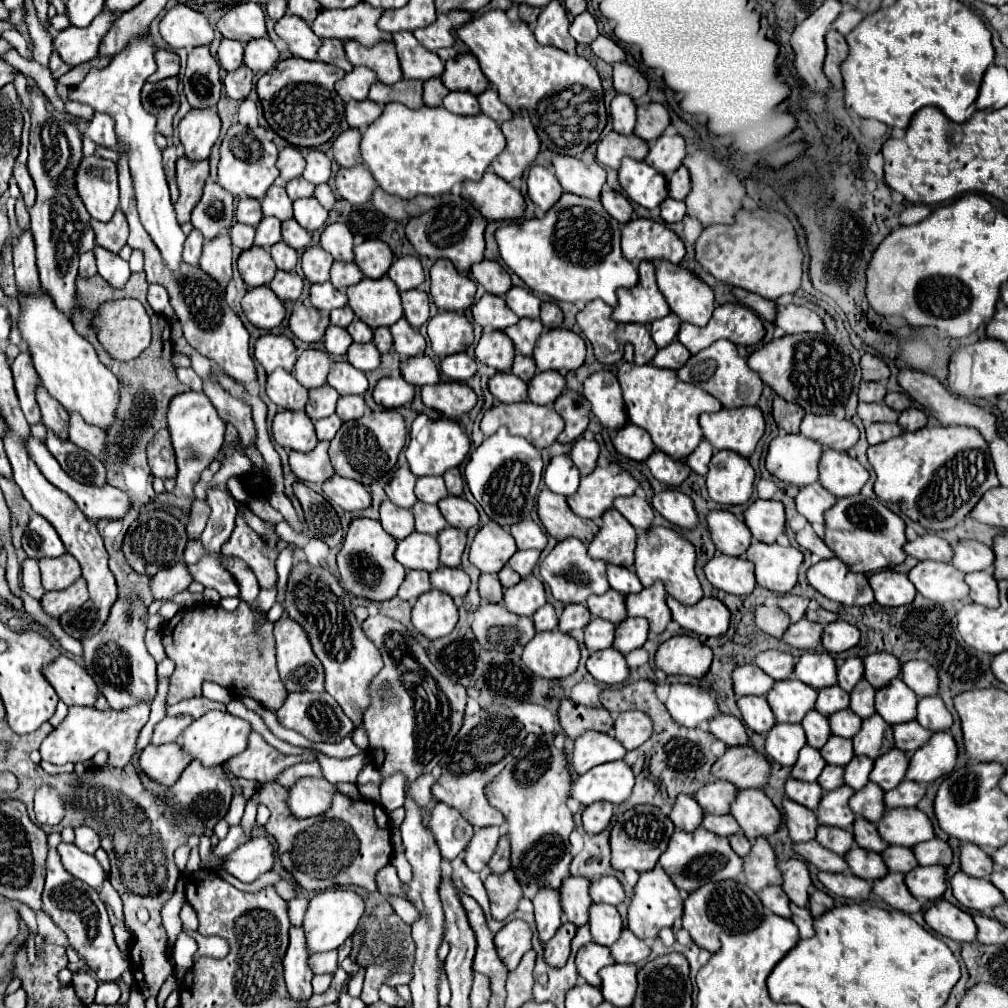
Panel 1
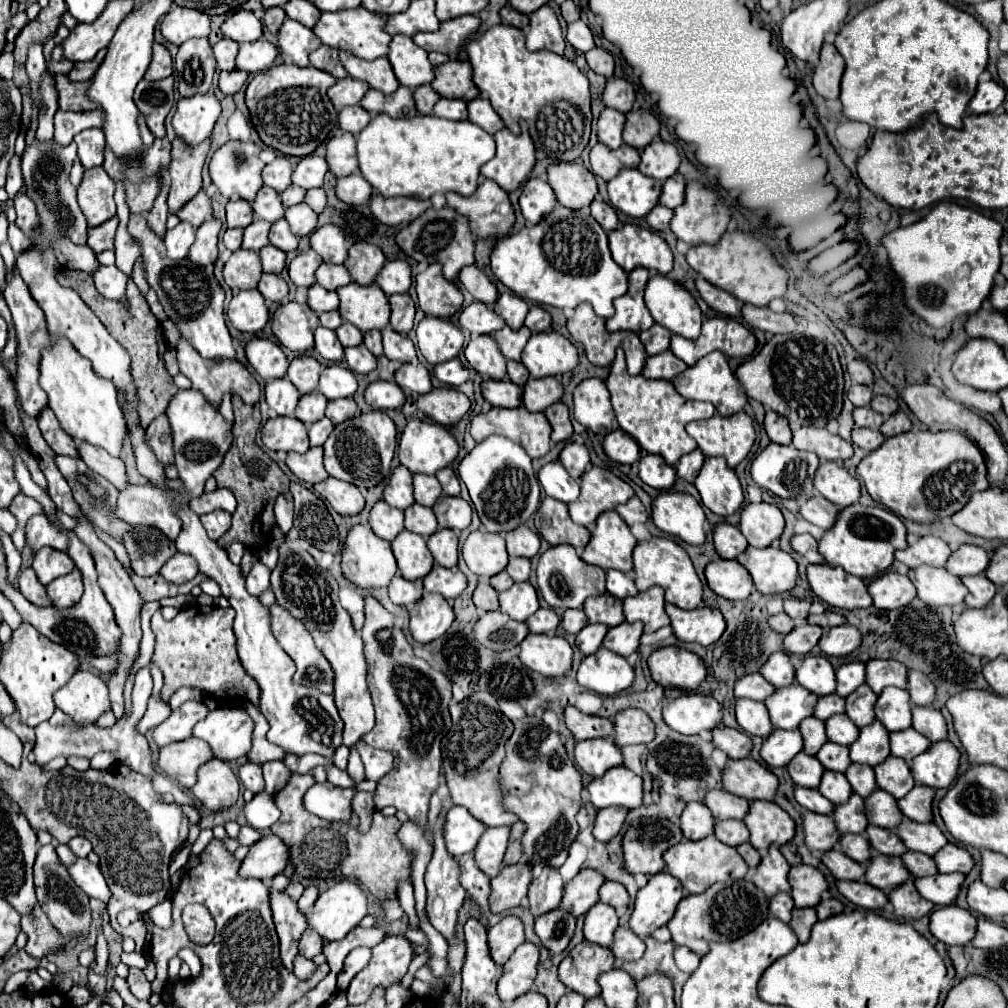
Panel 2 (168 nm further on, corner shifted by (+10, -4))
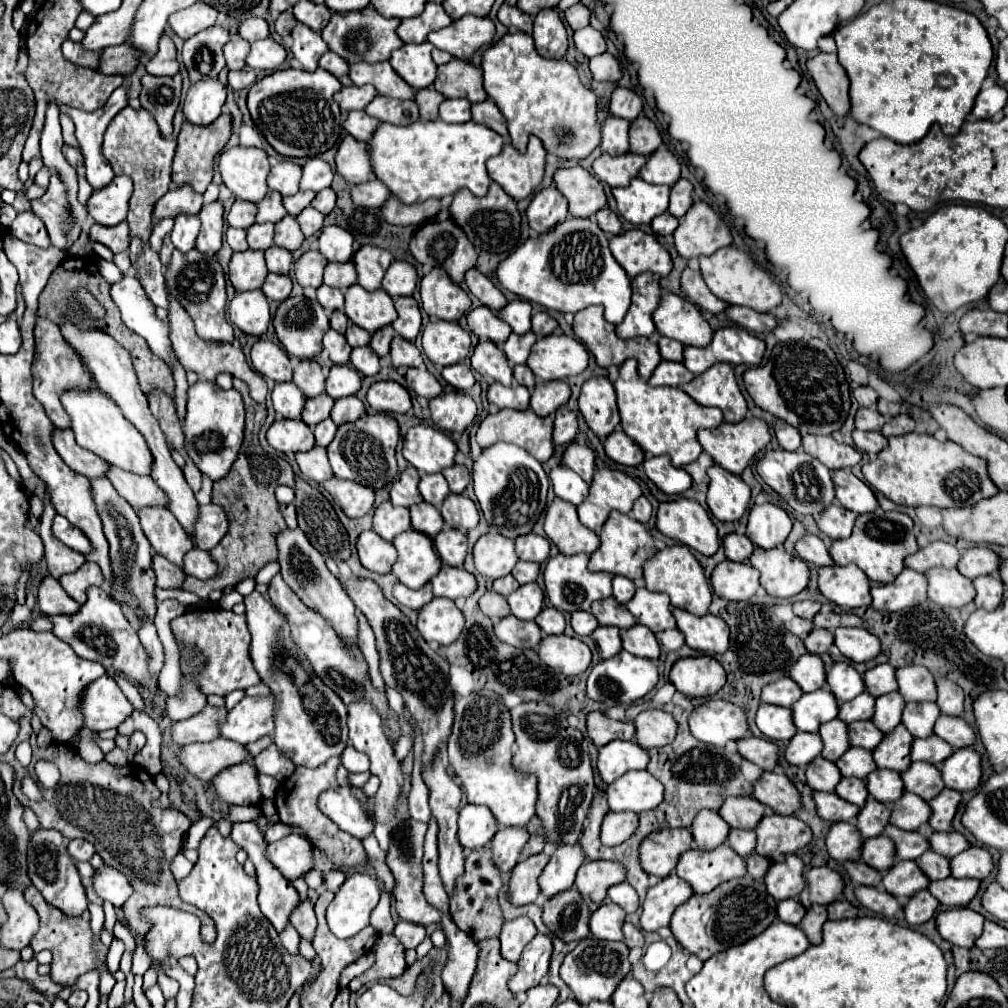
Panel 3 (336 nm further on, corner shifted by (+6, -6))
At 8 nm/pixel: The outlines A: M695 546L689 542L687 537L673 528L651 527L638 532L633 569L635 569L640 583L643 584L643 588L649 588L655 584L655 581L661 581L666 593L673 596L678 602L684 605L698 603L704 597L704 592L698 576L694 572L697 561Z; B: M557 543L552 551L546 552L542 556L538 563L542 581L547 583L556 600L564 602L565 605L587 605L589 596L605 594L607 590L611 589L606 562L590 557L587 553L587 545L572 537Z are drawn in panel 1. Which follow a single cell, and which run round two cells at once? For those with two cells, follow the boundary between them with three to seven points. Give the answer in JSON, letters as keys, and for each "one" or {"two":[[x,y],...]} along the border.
{"A":"one","B":"one"}

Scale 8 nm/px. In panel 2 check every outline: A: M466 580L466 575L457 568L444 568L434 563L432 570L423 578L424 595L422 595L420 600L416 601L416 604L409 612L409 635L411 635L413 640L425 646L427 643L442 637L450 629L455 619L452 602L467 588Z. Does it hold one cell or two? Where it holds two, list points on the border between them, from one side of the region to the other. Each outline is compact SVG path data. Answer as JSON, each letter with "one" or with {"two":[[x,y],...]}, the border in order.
{"A":{"two":[[425,591],[436,592],[451,602]]}}

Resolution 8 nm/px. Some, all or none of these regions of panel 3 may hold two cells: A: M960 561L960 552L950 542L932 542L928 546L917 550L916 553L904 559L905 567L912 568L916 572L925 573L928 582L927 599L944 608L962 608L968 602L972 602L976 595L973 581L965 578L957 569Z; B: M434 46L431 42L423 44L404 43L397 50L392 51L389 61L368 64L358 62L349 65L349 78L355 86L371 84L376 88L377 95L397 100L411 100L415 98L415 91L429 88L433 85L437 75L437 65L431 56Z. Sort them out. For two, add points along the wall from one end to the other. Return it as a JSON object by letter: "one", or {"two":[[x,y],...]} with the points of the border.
{"A":{"two":[[956,569],[934,566],[924,572]]},"B":{"two":[[389,60],[391,67],[415,90]]}}

